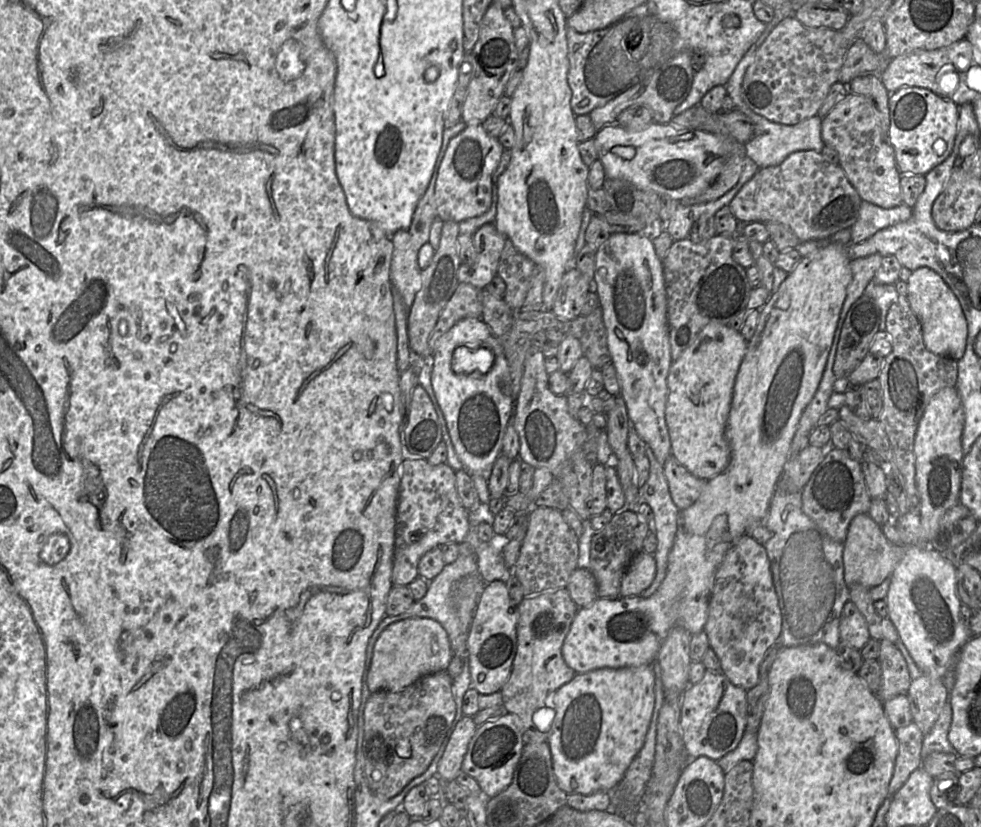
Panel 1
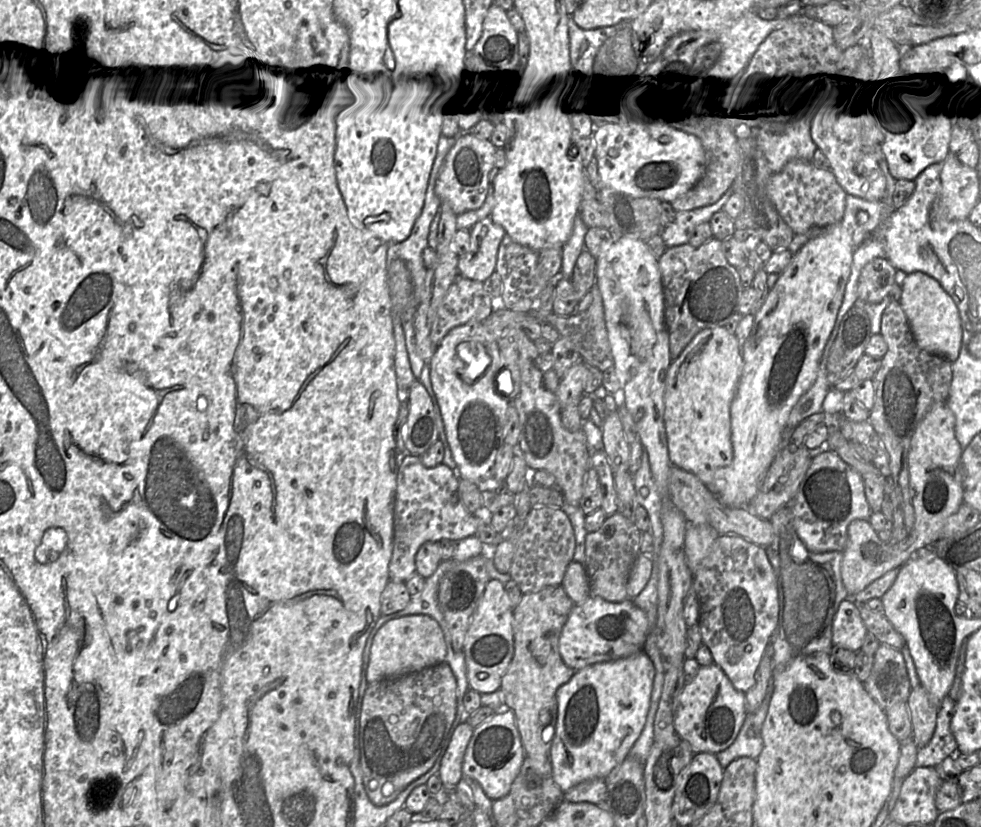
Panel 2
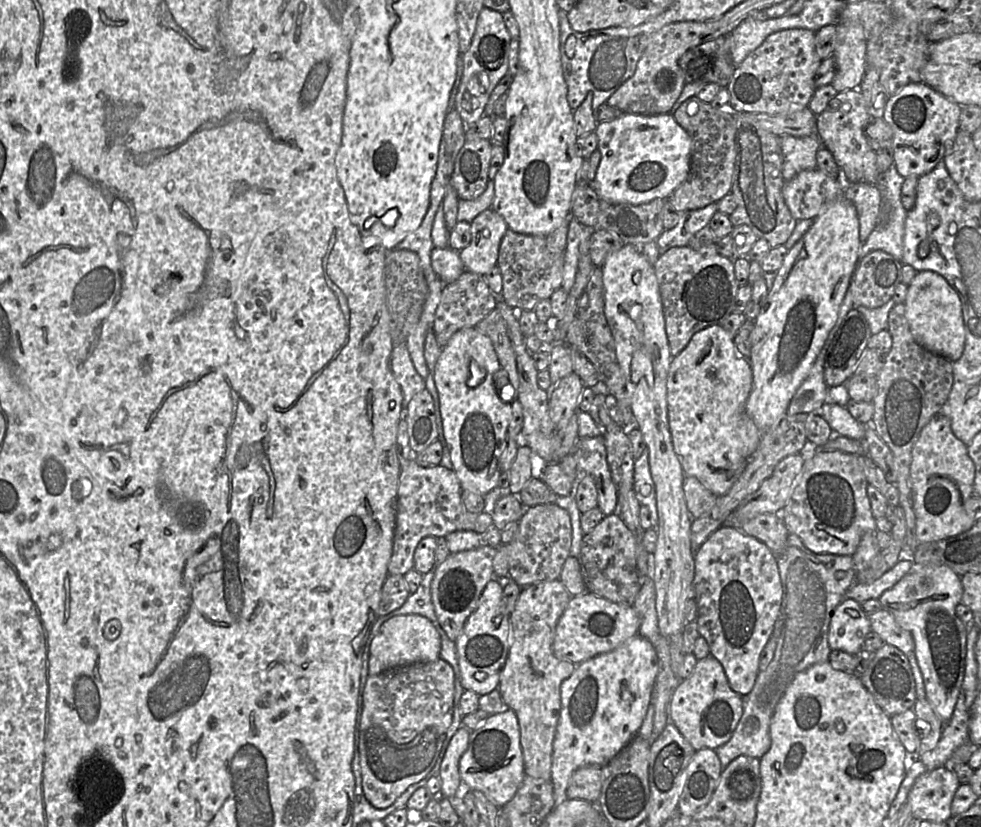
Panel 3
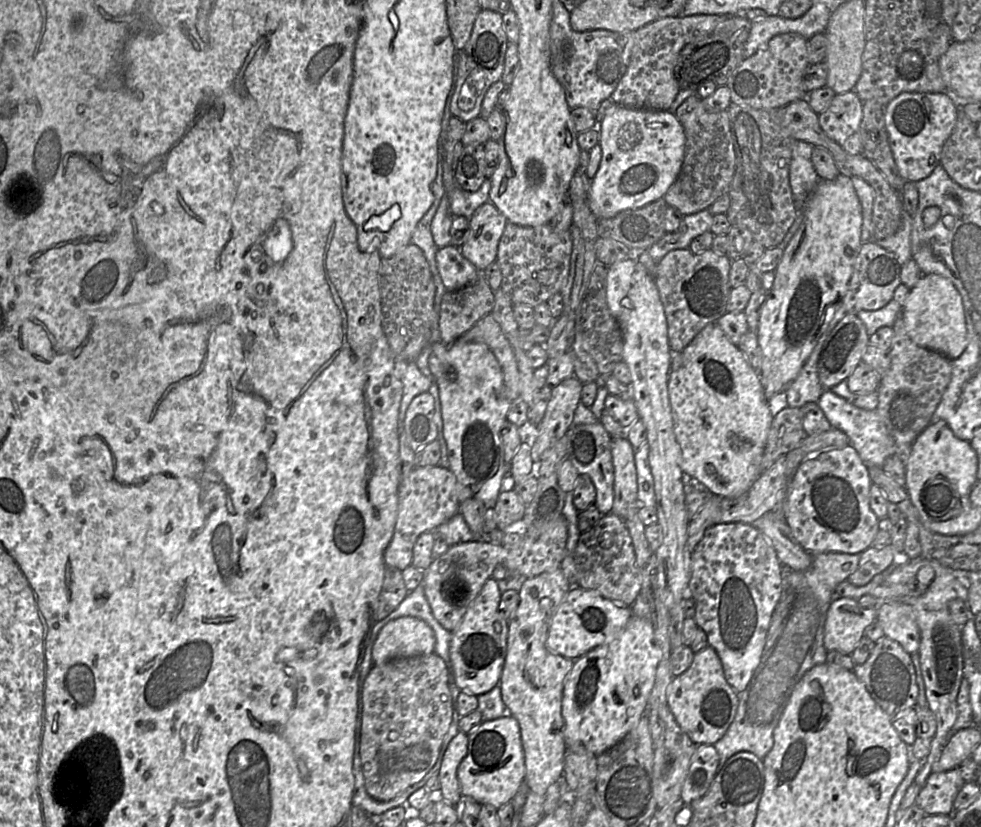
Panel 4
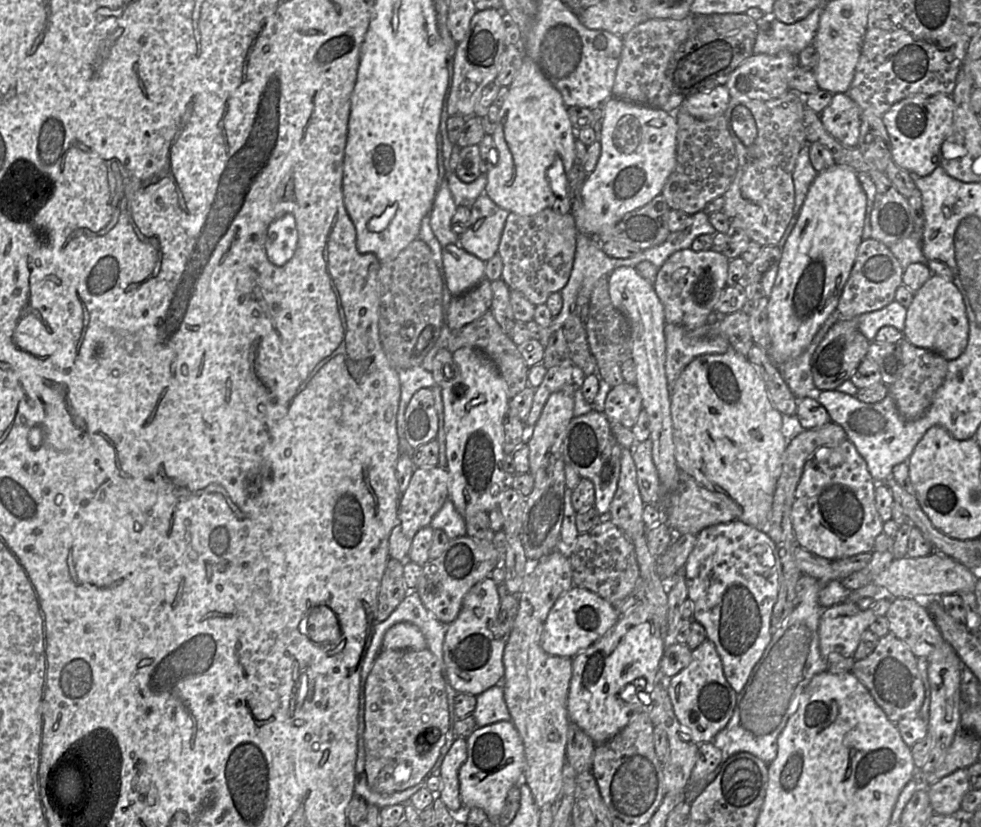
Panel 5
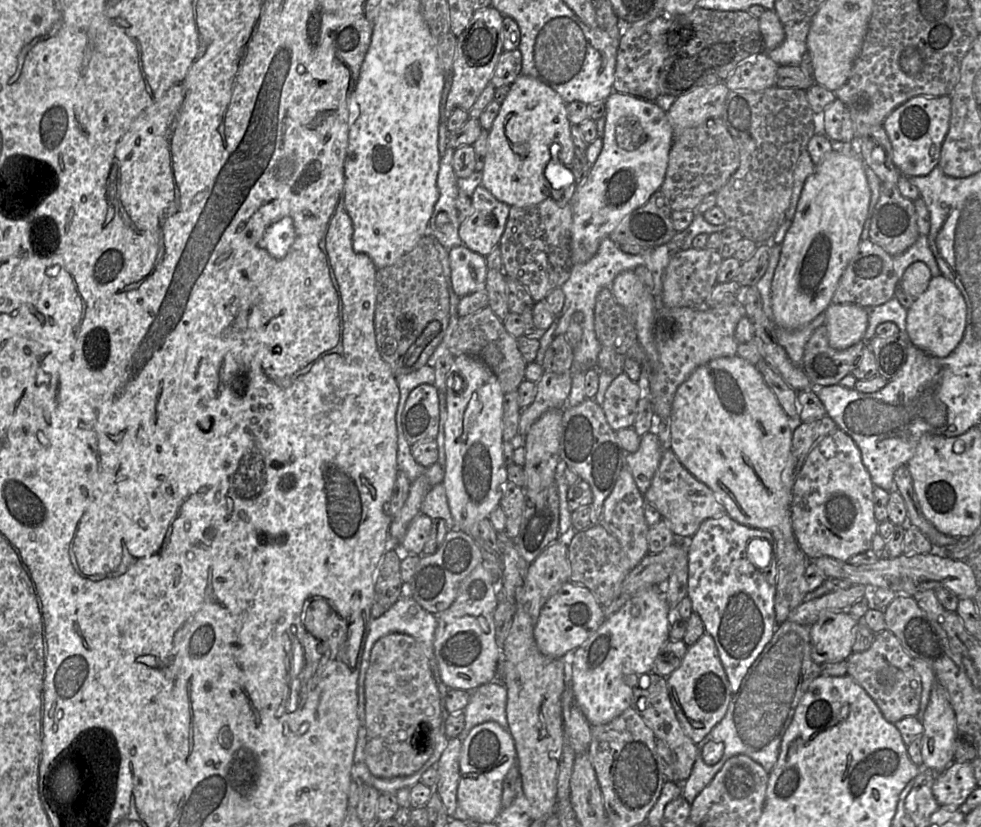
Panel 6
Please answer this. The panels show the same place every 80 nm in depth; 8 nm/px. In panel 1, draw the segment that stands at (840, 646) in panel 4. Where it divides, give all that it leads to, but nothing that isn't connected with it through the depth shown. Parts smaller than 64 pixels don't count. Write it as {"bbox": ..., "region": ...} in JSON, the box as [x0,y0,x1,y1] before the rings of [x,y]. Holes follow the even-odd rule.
{"bbox":[839,600,871,650],"region":[[[850,600],[843,607],[839,631],[840,639],[857,650],[871,638],[865,618]]]}

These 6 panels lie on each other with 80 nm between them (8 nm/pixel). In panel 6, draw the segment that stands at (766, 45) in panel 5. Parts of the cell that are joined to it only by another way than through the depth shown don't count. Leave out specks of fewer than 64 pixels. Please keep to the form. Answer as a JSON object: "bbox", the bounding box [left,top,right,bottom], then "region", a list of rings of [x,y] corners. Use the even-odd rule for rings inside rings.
{"bbox":[767,20,811,66],"region":[[[811,20],[784,24],[785,39],[775,49],[767,52],[779,66],[799,66],[802,56],[807,52],[807,35]]]}

